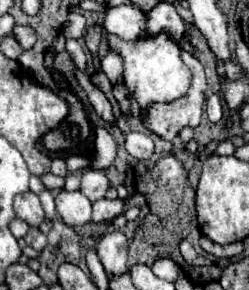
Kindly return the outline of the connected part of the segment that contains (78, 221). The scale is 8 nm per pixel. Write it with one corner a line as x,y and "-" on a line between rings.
58,191
56,211
70,227
86,225
92,219
92,203
80,191

